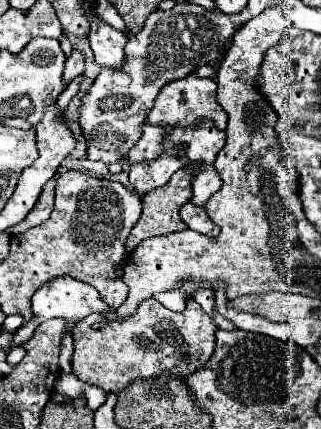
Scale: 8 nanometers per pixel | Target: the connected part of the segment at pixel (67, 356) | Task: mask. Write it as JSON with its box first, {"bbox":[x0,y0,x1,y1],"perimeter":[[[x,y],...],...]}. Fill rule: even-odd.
{"bbox":[59,332,72,374],"perimeter":[[[68,332],[61,342],[59,365],[62,367],[60,368],[62,374],[70,374],[72,372],[70,360],[72,360],[72,332]]]}

